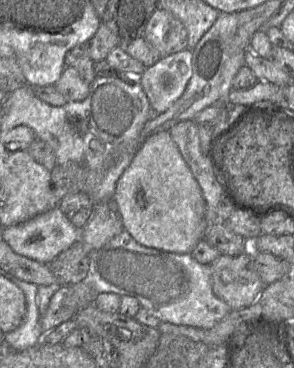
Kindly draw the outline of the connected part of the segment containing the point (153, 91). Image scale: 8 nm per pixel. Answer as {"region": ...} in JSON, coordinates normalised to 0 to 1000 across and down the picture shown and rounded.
{"region":[[[629,130],[548,155],[476,204],[473,228],[524,310],[561,304],[619,261],[653,204],[650,163],[653,136]]]}

